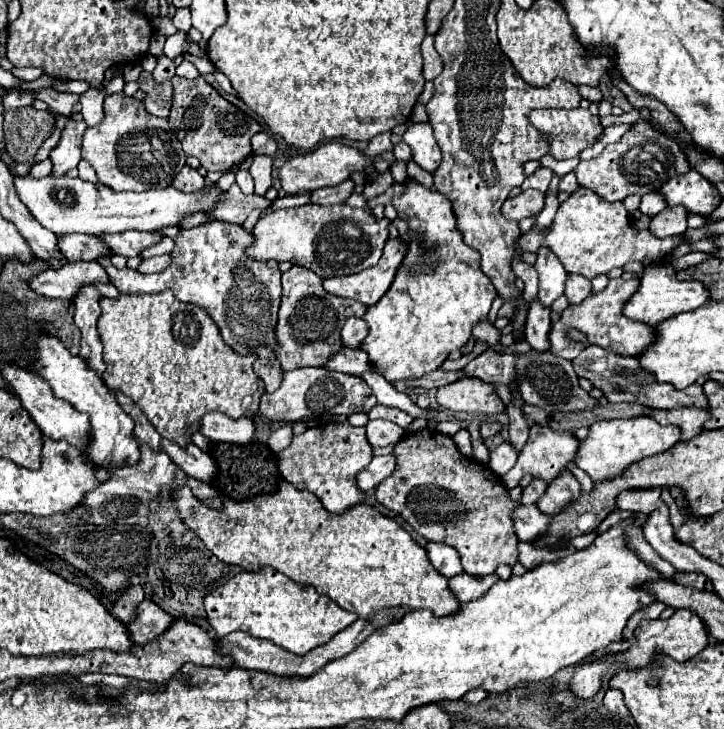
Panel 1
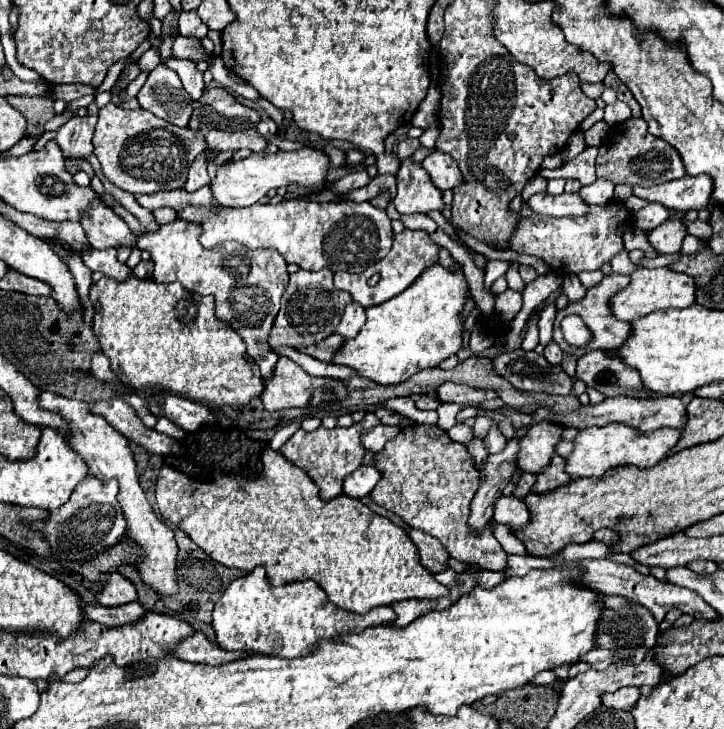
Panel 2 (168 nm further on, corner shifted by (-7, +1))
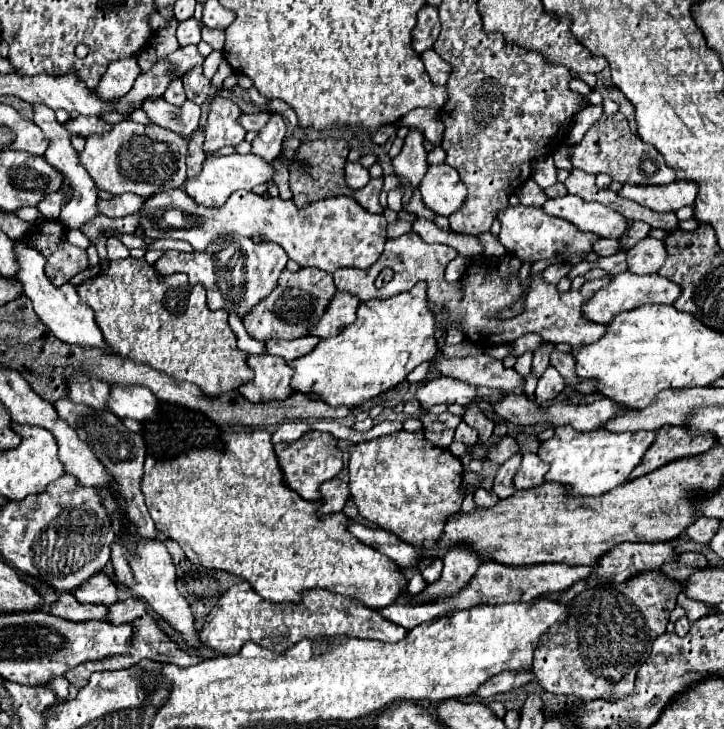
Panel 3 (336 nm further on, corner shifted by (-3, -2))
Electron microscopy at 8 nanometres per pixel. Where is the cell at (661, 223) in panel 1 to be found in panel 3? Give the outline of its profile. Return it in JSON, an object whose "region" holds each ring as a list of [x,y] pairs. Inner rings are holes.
{"region":[[[646,237],[638,245],[626,251],[628,255],[628,271],[646,275],[646,273],[656,273],[662,263],[666,261],[666,247],[660,239],[656,237]]]}

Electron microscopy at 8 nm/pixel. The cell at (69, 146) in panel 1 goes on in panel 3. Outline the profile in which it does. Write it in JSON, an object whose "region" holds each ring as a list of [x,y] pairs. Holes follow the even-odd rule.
{"region":[[[78,115],[78,117],[70,119],[70,121],[66,121],[64,127],[66,127],[72,135],[90,137],[92,133],[96,135],[96,133],[106,133],[106,131],[110,131],[112,125],[100,121],[98,115],[90,115],[90,117],[86,117],[86,115]]]}

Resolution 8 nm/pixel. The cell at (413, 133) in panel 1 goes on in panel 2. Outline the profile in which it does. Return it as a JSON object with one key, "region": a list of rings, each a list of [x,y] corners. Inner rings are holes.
{"region":[[[434,150],[434,154],[430,154],[428,158],[424,158],[422,166],[428,170],[434,186],[444,192],[444,190],[452,190],[462,182],[462,174],[458,170],[458,164],[454,162],[452,156]]]}

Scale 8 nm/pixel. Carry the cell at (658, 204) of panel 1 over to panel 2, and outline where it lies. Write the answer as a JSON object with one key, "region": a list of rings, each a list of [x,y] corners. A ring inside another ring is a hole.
{"region":[[[648,204],[646,208],[642,208],[640,212],[634,214],[634,222],[640,226],[640,230],[650,232],[656,226],[660,226],[662,222],[668,220],[668,208],[662,204]]]}

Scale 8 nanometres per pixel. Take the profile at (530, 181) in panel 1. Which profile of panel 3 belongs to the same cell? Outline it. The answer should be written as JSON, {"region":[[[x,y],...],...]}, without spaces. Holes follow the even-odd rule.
{"region":[[[534,179],[526,181],[526,183],[516,191],[516,195],[518,195],[518,199],[522,205],[532,205],[532,207],[542,207],[542,203],[548,199],[546,193],[542,191],[542,188],[538,187],[538,183],[536,183]]]}

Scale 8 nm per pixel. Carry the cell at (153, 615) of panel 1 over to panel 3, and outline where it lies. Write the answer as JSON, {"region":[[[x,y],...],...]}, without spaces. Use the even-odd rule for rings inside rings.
{"region":[[[66,593],[50,607],[50,613],[58,615],[62,619],[68,619],[68,621],[90,621],[90,619],[106,621],[110,611],[104,605],[84,605],[84,603],[78,603],[78,599],[74,595]]]}

